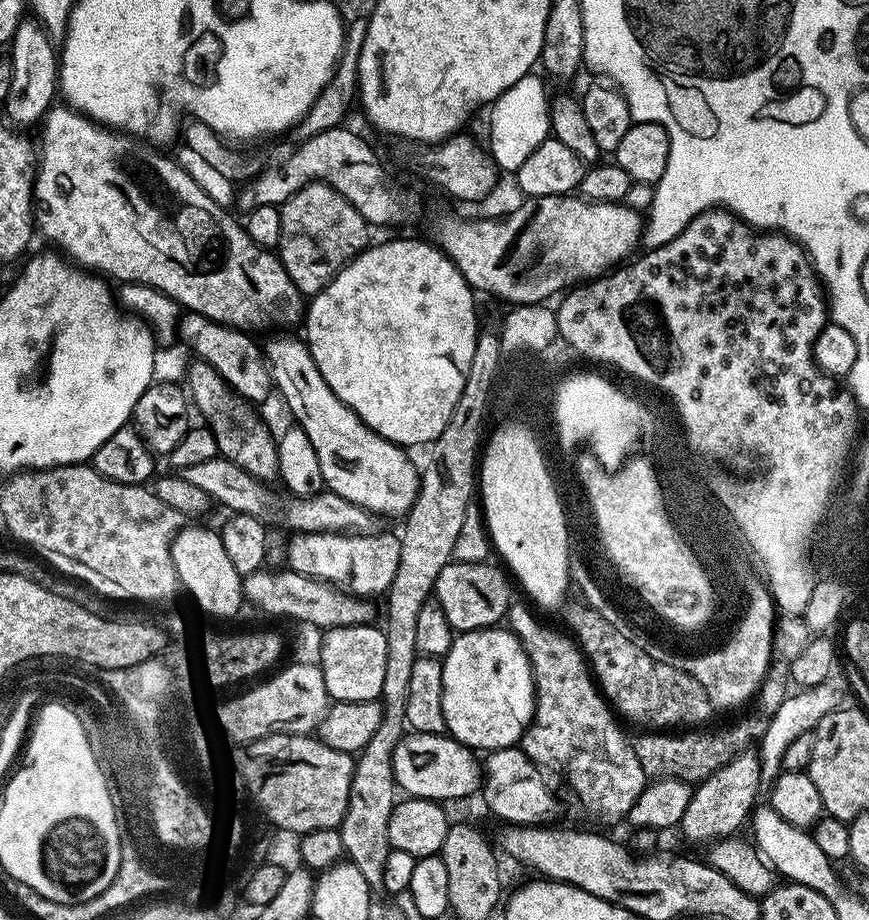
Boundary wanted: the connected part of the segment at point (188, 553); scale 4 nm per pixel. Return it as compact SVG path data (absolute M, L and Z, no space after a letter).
M191 526L181 528L172 539L172 561L177 581L196 599L202 611L212 616L232 616L240 607L245 607L243 579L226 554L219 531Z

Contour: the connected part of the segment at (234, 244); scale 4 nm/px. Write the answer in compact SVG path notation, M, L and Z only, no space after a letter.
M53 106L48 109L42 121L44 129L40 132L40 144L38 140L38 171L34 176L34 196L38 201L38 211L34 216L34 224L39 235L41 232L50 243L57 244L57 246L52 246L85 270L91 270L113 281L116 279L117 282L148 284L176 301L181 309L197 312L219 324L228 324L231 328L241 330L253 330L252 328L264 328L267 324L280 328L283 324L299 325L301 323L306 312L306 300L294 286L290 274L286 274L284 263L280 261L279 255L275 251L259 248L250 238L243 223L239 219L235 220L228 213L229 209L225 205L209 198L198 186L198 182L194 182L194 178L186 174L186 170L179 162L173 157L171 160L170 157L163 156L160 153L163 151L157 150L153 145L137 137L117 132L103 124L97 124L96 121L88 119L83 112L75 111L71 107L63 107Z

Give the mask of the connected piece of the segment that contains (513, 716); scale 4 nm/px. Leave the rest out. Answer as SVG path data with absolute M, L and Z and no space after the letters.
M493 626L491 628L479 628L473 632L459 633L453 639L450 650L442 657L444 669L442 670L442 714L444 715L444 727L447 735L452 736L460 744L473 750L495 750L498 748L511 748L519 745L520 738L524 731L527 730L532 722L533 716L536 715L536 684L532 681L532 667L526 658L526 650L522 646L522 642L518 642L518 638L511 630L504 626Z

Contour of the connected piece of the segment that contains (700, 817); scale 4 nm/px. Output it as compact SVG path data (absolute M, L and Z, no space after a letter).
M752 750L740 752L733 760L712 773L708 780L693 787L690 806L686 806L686 814L682 814L678 832L688 840L701 840L704 846L735 837L739 833L736 831L751 817L763 782L759 755Z

